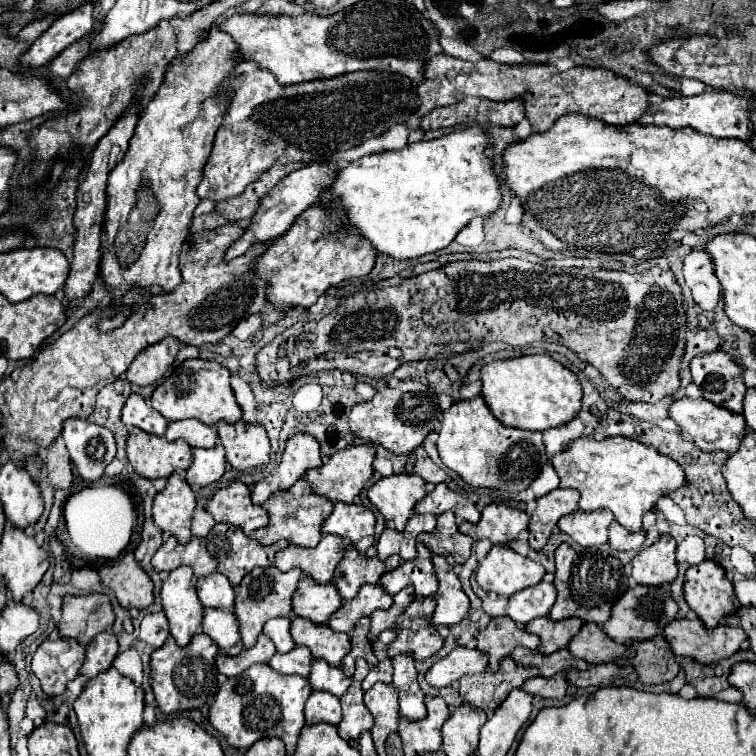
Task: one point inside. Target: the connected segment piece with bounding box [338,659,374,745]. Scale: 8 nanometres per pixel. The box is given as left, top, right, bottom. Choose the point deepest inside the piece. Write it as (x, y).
(356, 719)

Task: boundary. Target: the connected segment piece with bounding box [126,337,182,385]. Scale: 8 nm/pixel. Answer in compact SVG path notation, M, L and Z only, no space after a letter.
M166 337L156 345L146 347L136 355L126 371L126 379L136 385L150 385L164 377L164 373L174 363L182 343L176 337Z

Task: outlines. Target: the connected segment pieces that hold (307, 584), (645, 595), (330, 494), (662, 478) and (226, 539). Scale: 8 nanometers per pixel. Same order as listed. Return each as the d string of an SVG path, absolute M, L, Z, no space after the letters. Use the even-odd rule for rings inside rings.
M312 577L300 579L292 597L294 613L314 623L326 623L334 611L342 607L342 597L332 583L316 583Z
M634 585L612 607L612 617L602 625L602 631L616 643L648 641L648 639L660 635L662 629L676 619L676 613L678 613L678 603L668 595L668 591L664 587Z
M370 443L358 445L358 447L348 447L348 449L344 449L344 451L334 453L334 455L328 459L328 463L310 469L310 471L304 475L304 479L308 479L308 481L312 483L312 489L314 489L318 495L324 495L324 497L332 499L334 503L336 503L336 501L352 503L352 501L360 495L360 491L364 489L364 485L368 483L368 479L370 479L372 473L374 473L374 467L372 467L374 455L376 455L376 449L374 449L374 445L370 445Z
M626 437L574 439L562 453L552 457L552 465L560 477L560 487L580 491L578 507L582 511L610 509L616 521L630 531L642 529L642 515L648 509L654 509L660 495L684 485L684 469L676 461Z
M218 523L208 533L206 541L208 551L218 559L218 571L230 579L232 587L238 587L242 577L254 567L270 567L274 555L290 545L288 541L280 541L264 547L246 537L240 527L228 523Z

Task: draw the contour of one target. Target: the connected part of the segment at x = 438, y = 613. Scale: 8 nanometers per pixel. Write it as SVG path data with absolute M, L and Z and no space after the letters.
M434 555L434 569L438 575L438 591L436 591L436 611L432 615L432 625L454 625L460 623L468 615L470 601L462 591L460 579L448 565L444 555Z

